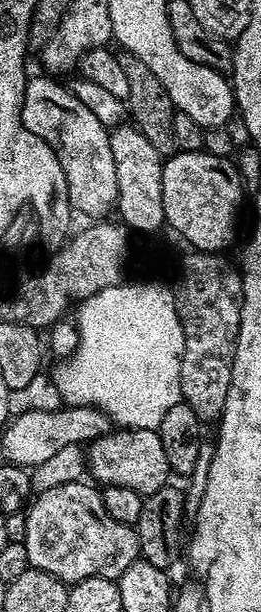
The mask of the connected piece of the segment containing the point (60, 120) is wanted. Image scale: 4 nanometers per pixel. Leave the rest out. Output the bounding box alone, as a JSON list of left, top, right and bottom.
[21,77,117,217]

